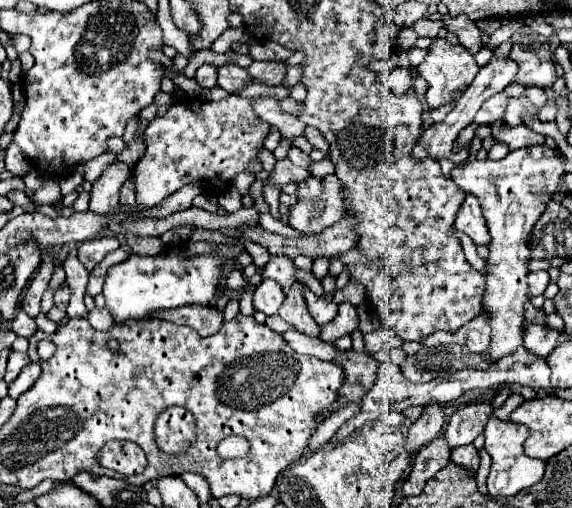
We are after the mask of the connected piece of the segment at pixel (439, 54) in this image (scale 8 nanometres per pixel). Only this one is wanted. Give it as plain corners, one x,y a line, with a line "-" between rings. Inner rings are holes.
433,38
431,46
427,48
425,62
421,62
419,66
415,66
415,70
429,84
427,104
431,108
437,108
437,106
443,106
447,102
453,102
451,94
455,90
465,90
473,82
475,74
479,72
479,66
477,66
475,58
473,58
473,54
465,46
461,46
461,44
449,44
447,38

